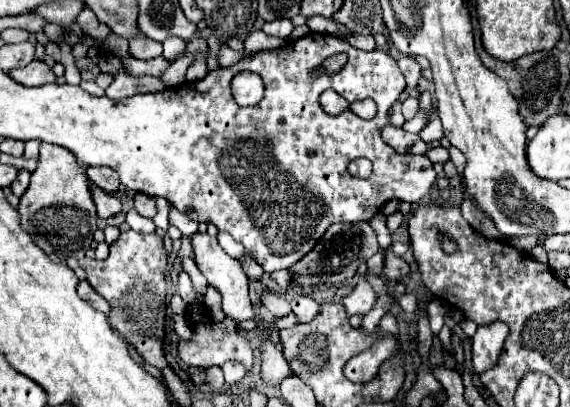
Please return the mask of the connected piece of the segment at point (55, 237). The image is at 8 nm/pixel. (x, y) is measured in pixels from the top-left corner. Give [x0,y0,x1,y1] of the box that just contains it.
[20,142,96,258]

